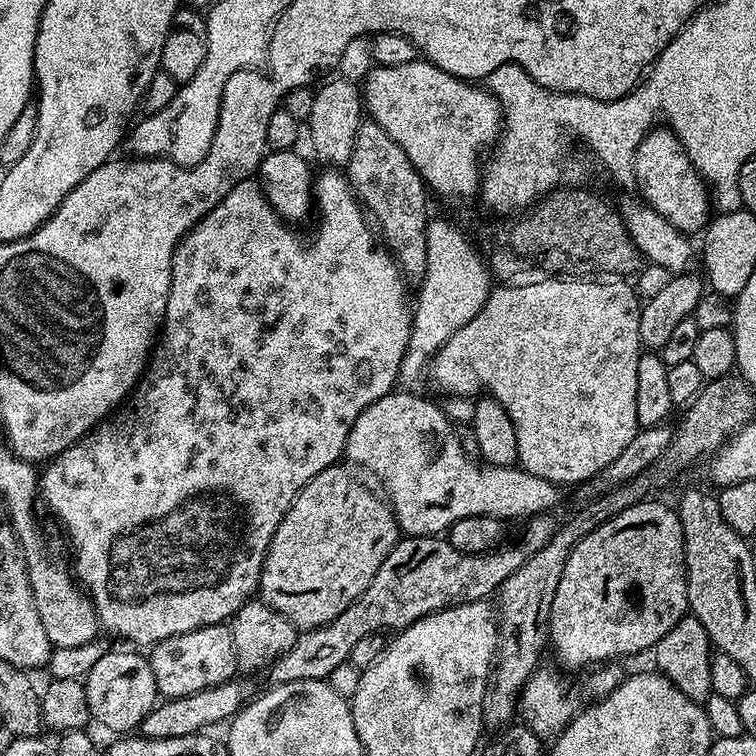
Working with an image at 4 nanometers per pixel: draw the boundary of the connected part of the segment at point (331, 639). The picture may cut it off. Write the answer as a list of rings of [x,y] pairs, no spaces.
[[[551,515],[533,516],[523,525],[524,533],[513,544],[505,543],[490,552],[466,554],[454,550],[447,539],[435,536],[408,536],[392,547],[390,554],[378,566],[378,574],[366,590],[338,618],[317,628],[301,631],[294,646],[290,646],[267,669],[268,684],[275,686],[303,680],[327,680],[330,670],[348,663],[350,650],[366,634],[409,628],[432,612],[441,612],[453,604],[470,600],[488,600],[501,586],[550,538],[558,527]]]

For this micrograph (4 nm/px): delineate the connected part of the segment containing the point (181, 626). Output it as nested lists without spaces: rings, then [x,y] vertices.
[[[324,170],[324,173],[317,175],[314,180],[314,208],[318,213],[320,211],[320,221],[316,224],[316,233],[309,240],[300,241],[300,236],[295,232],[291,223],[285,222],[281,216],[270,206],[268,199],[264,197],[264,191],[260,189],[259,183],[255,179],[249,178],[238,182],[214,210],[210,210],[201,220],[189,230],[179,246],[176,247],[176,253],[172,259],[172,281],[170,282],[170,294],[166,302],[166,314],[164,315],[163,325],[158,333],[158,339],[150,353],[148,366],[144,370],[143,376],[137,382],[136,387],[132,389],[127,401],[120,405],[111,416],[100,421],[88,435],[83,436],[78,442],[74,442],[62,454],[52,457],[47,461],[48,468],[38,480],[38,496],[41,501],[48,503],[48,508],[54,515],[60,519],[60,524],[64,527],[64,532],[68,535],[68,540],[72,543],[72,552],[76,555],[76,564],[74,563],[74,572],[78,577],[79,583],[83,585],[89,596],[92,597],[92,605],[96,608],[96,615],[100,618],[100,627],[105,633],[113,632],[116,636],[121,636],[124,640],[129,640],[129,645],[140,646],[136,644],[145,644],[151,646],[170,638],[174,634],[186,634],[190,630],[198,630],[202,626],[211,624],[222,624],[231,621],[232,616],[247,600],[259,589],[260,575],[264,559],[268,553],[270,542],[274,538],[274,530],[282,522],[284,515],[290,510],[297,494],[322,470],[333,467],[337,463],[336,459],[344,456],[344,447],[346,438],[362,410],[378,398],[382,398],[387,392],[393,391],[397,387],[402,358],[406,354],[406,346],[410,342],[410,330],[412,329],[412,308],[410,307],[410,292],[404,289],[406,277],[396,262],[396,257],[388,251],[387,247],[378,239],[369,217],[366,215],[361,203],[356,198],[351,184],[348,183],[347,175],[340,170]]]

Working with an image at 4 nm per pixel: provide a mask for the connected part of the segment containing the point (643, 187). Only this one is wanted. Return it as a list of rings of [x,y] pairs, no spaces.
[[[656,126],[651,132],[645,132],[632,163],[632,175],[635,187],[640,187],[639,195],[644,203],[658,210],[658,214],[662,214],[670,226],[685,234],[700,234],[708,227],[710,189],[684,153],[682,142],[671,128]]]

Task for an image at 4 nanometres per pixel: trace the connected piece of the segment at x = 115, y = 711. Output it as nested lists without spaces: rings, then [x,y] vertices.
[[[136,650],[128,651],[132,652],[105,651],[104,656],[94,662],[94,666],[82,681],[92,720],[116,732],[112,734],[128,734],[139,729],[144,716],[150,714],[150,710],[158,703],[154,670],[150,666],[148,656],[139,656],[136,653],[139,651]]]

